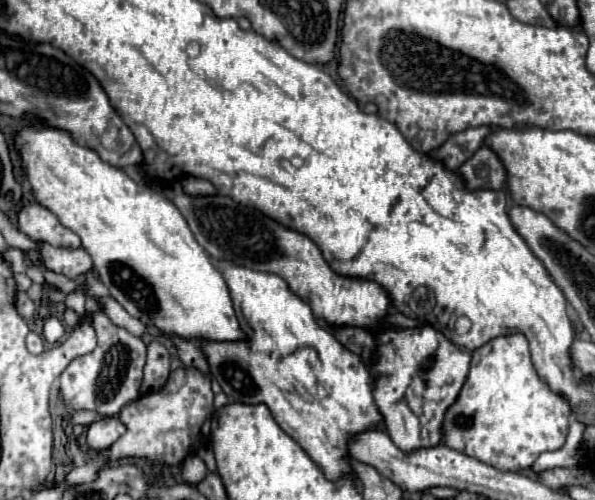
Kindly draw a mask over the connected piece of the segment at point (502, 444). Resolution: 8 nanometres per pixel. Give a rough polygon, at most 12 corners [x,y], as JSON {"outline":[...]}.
{"outline":[[522,333],[474,351],[444,443],[500,471],[566,443]]}

